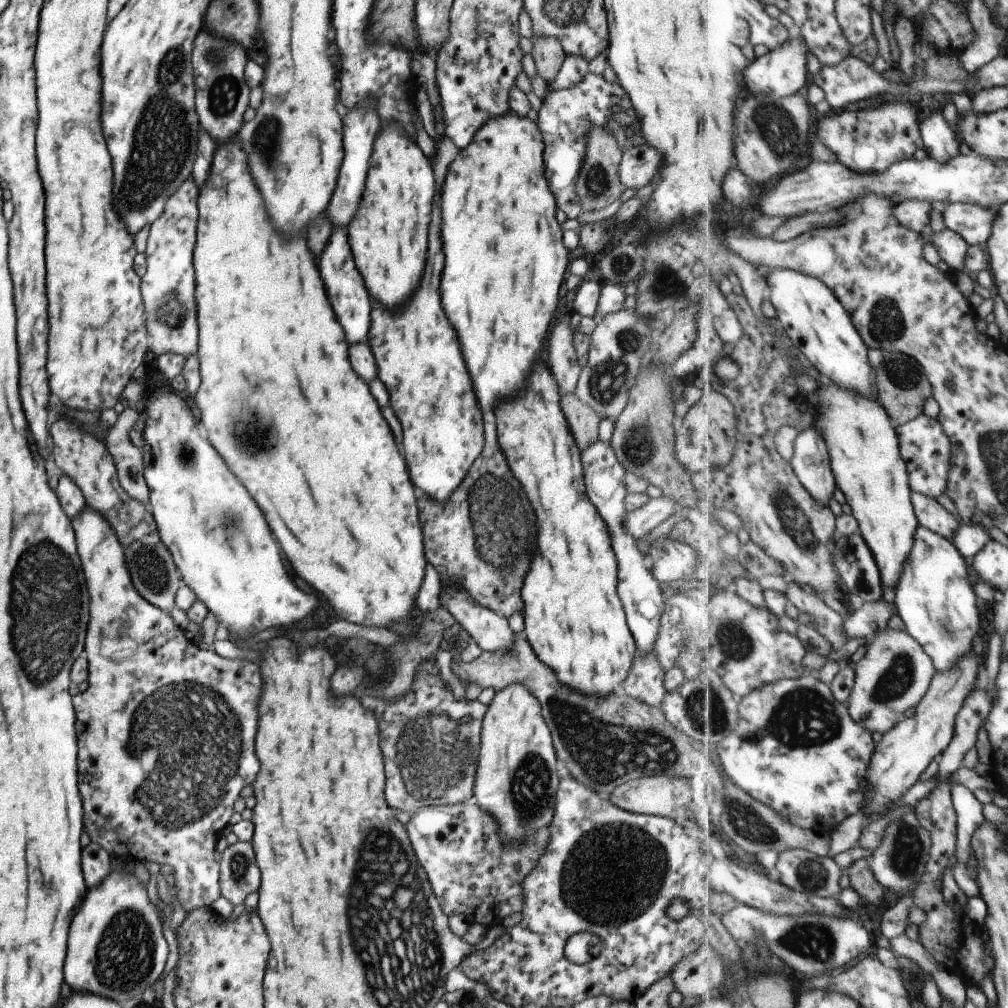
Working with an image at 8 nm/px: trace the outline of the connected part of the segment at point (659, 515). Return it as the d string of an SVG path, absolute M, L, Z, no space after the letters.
M655 497L637 510L628 511L624 516L624 528L636 541L640 541L654 528L662 524L679 509L670 497Z

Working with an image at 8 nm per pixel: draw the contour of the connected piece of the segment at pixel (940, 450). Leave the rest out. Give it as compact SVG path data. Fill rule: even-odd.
M923 413L919 418L900 425L897 431L904 459L907 460L911 471L912 490L936 499L943 497L948 493L948 486L951 485L951 473L955 459L952 440L944 430L943 423L940 419L930 418Z

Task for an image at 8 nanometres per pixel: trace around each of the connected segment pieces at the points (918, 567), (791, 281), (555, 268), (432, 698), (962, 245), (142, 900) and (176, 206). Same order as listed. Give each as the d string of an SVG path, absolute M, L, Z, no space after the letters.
M927 527L919 528L915 549L904 570L895 602L906 622L907 631L932 656L940 674L954 670L958 660L972 650L980 632L978 607L982 601L972 586L970 560L963 556L952 540Z
M774 269L767 282L771 291L769 299L777 307L778 318L784 324L788 336L792 338L794 346L802 350L802 354L818 370L822 370L822 378L872 398L874 367L870 364L868 344L856 327L851 312L840 302L835 291L824 280L790 269Z
M513 111L500 116L500 118L492 118L490 122L486 122L478 132L475 138L468 144L468 148L464 148L456 156L448 173L446 174L446 184L442 186L442 242L444 242L444 254L446 254L446 264L444 264L444 274L442 274L442 286L440 286L440 294L442 294L442 308L448 316L448 320L454 324L460 344L462 344L462 352L464 352L464 360L466 360L466 368L472 376L474 388L476 388L476 398L478 404L482 406L482 410L492 410L502 398L506 396L514 396L518 390L524 388L526 378L530 374L532 362L538 358L538 354L544 348L546 342L546 334L550 328L550 320L552 314L558 306L558 294L564 282L564 272L568 268L568 252L562 244L562 228L556 219L557 204L548 182L546 182L544 172L544 162L542 156L544 150L544 142L542 142L542 134L538 130L538 124L532 122L528 118L522 118Z
M426 660L426 662L422 662L415 671L414 684L412 684L410 692L406 692L406 696L402 696L402 698L396 700L396 702L386 702L386 700L382 700L382 698L372 698L372 706L366 704L368 708L372 708L372 713L376 714L376 720L378 720L380 726L380 748L382 748L382 757L384 758L386 780L385 798L387 804L394 810L403 810L412 814L421 807L456 805L472 800L474 778L476 778L476 760L478 760L478 752L480 752L481 729L483 726L484 716L486 715L487 706L478 700L472 700L472 702L466 702L465 699L456 700L453 696L453 692L448 690L444 684L438 666L434 664L434 660Z
M950 228L934 231L932 242L953 273L957 274L966 268L971 245L958 232Z
M111 858L110 874L94 888L88 890L80 910L72 918L68 934L68 954L64 962L64 978L72 990L88 990L102 998L110 998L121 1004L140 997L149 986L161 978L166 966L169 947L164 938L163 924L158 908L148 898L146 887L138 882L135 874L124 872L123 860Z
M190 176L168 200L164 212L149 227L146 250L146 274L140 282L144 304L144 326L148 332L150 357L178 354L185 359L197 354L198 324L195 298L193 253L197 242L199 190Z

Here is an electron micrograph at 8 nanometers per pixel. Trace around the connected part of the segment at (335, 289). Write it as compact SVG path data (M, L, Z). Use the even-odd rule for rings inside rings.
M333 228L331 237L328 238L327 246L320 256L320 274L322 280L326 284L326 292L328 292L328 300L334 308L334 314L338 318L338 322L342 324L348 342L362 342L366 340L368 334L368 326L370 326L370 296L368 290L364 286L364 280L360 278L360 272L356 270L354 258L352 258L352 250L348 244L348 236L346 236L346 228Z

